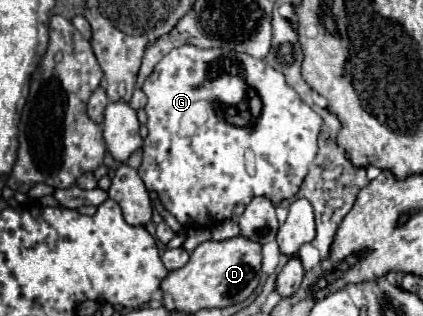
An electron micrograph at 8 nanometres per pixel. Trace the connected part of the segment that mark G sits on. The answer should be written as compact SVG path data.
M178 46L174 50L170 50L158 64L156 68L152 70L152 74L146 78L144 86L142 86L148 102L144 106L146 114L148 114L148 136L144 138L144 152L142 152L142 164L138 168L138 174L140 178L144 180L144 186L146 190L150 192L156 192L160 204L186 228L194 228L194 226L206 226L206 228L212 228L224 220L236 220L242 210L250 204L250 200L254 196L262 196L266 194L274 204L280 204L280 200L284 198L292 198L296 192L298 192L298 186L302 184L302 178L306 176L306 170L310 166L310 162L314 160L316 152L318 152L318 144L316 144L316 138L318 138L318 132L320 132L320 126L322 126L322 118L306 104L302 102L302 98L296 94L294 88L290 88L284 80L284 76L280 72L276 72L272 66L264 64L262 60L258 58L252 58L248 54L240 54L240 52L234 52L234 50L228 50L228 48L210 48L210 50L204 50L204 48L198 48L198 46Z

